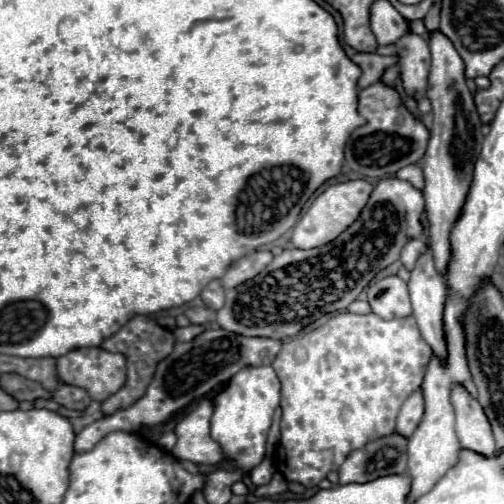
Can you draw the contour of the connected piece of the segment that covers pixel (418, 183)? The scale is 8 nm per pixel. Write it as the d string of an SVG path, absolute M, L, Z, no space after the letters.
M409 165L409 167L403 167L399 173L397 173L399 179L403 181L409 181L411 185L415 185L417 189L423 189L423 171L419 165Z

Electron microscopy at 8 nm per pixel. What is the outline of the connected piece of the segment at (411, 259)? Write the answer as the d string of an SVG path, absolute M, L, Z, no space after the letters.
M421 237L411 239L411 241L403 247L403 251L401 251L401 263L403 263L403 267L405 267L407 271L411 271L411 269L415 267L415 261L417 261L423 253L427 253L427 243L425 243Z

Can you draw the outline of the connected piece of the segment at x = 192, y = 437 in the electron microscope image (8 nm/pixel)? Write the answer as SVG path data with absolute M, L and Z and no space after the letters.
M209 399L199 401L199 405L185 415L177 427L177 443L171 451L175 459L187 459L193 463L203 463L203 465L217 465L225 459L221 447L211 439L209 435L209 421L213 415L213 405Z

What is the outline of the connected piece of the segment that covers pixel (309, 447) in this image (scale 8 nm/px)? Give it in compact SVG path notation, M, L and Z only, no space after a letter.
M339 313L335 317L331 317L325 325L321 325L319 329L313 329L301 337L295 337L295 339L289 339L289 341L283 341L283 347L279 351L279 355L275 357L275 361L257 361L261 365L249 366L249 367L273 367L279 381L281 381L281 409L283 409L283 417L281 417L281 445L279 445L279 455L277 455L277 469L285 475L287 481L297 481L305 487L317 487L321 479L327 477L329 471L337 471L341 467L341 463L345 461L345 457L355 451L355 449L361 449L363 445L371 443L371 441L377 441L379 437L385 437L385 435L391 435L395 431L395 419L397 419L397 413L403 405L403 401L423 383L423 375L425 375L425 367L427 363L431 361L433 357L433 351L431 347L423 341L421 333L419 333L419 327L417 327L417 321L415 317L405 317L405 319L391 319L391 321L385 321L381 319L379 315L375 313L367 313L367 315L355 315L355 313Z

